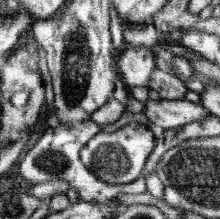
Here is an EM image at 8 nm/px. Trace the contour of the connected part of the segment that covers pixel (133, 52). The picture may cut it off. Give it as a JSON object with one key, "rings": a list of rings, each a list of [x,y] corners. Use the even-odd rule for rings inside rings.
{"rings":[[[124,46],[115,55],[115,61],[118,75],[127,87],[149,86],[153,70],[157,68],[152,52],[141,46]]]}

